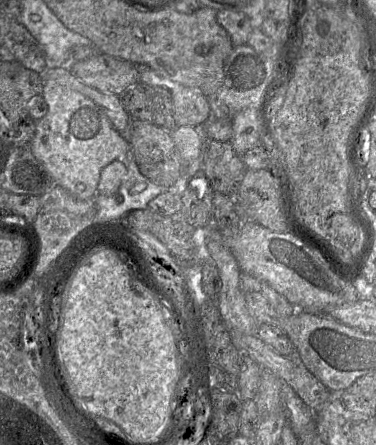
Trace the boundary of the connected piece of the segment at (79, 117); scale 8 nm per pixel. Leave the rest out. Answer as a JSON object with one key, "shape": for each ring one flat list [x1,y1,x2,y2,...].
{"shape":[[44,81,41,96,48,111,43,118,36,121,35,134,29,144,33,155,54,184,63,187,76,199,94,198,103,168,114,160,126,158,129,154,128,141,113,127,105,111,83,94,55,81]]}

